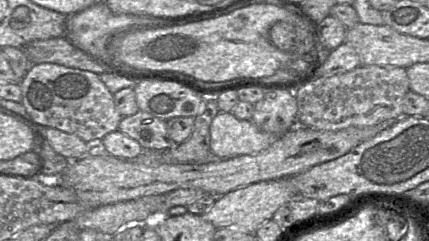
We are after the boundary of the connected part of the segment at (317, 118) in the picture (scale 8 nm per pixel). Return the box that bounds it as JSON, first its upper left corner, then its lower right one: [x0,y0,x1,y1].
[297,65,410,131]

